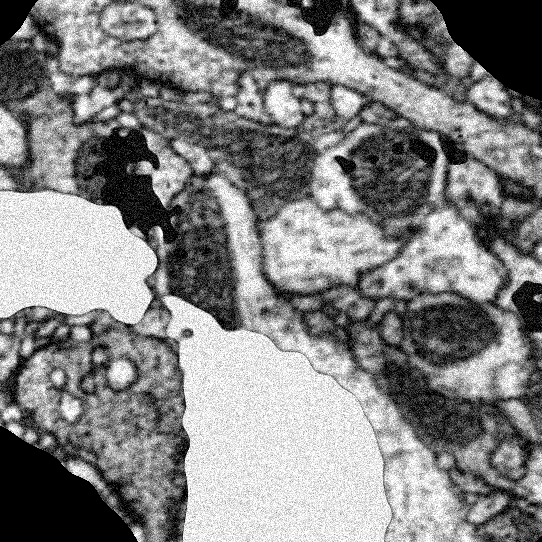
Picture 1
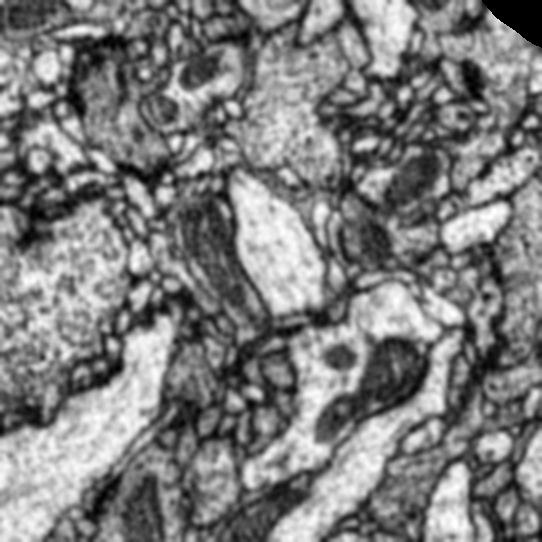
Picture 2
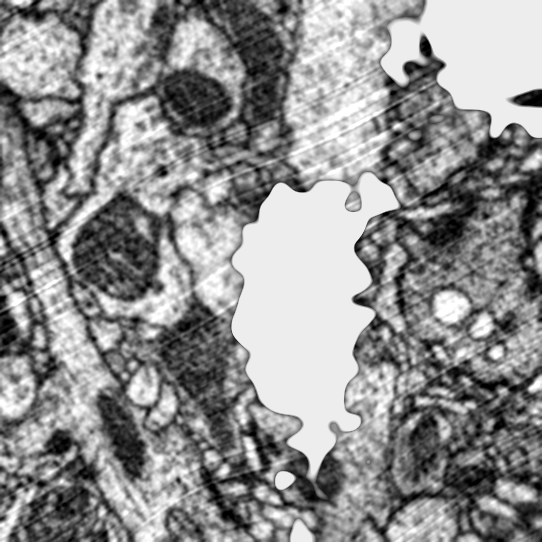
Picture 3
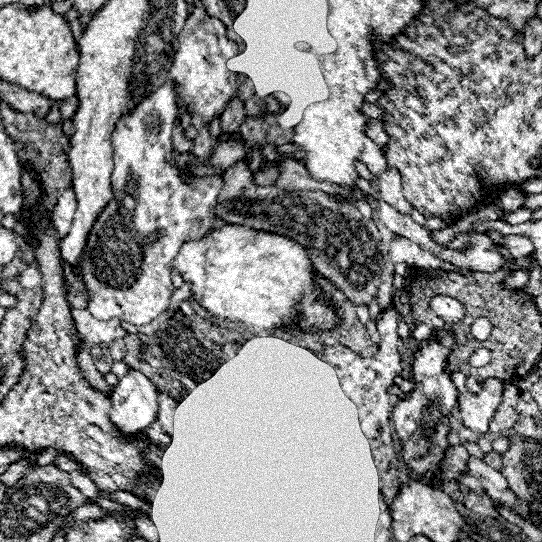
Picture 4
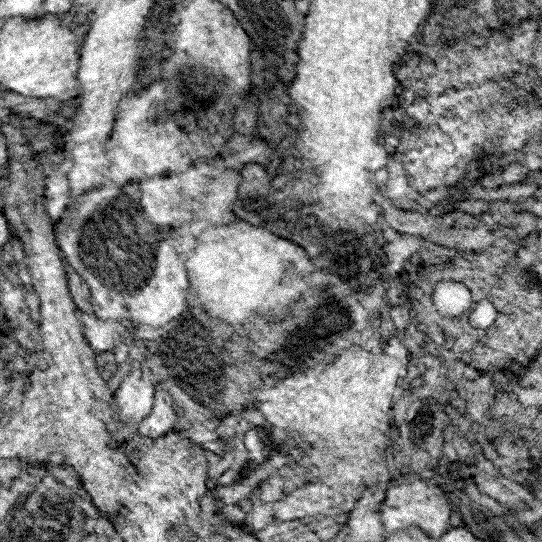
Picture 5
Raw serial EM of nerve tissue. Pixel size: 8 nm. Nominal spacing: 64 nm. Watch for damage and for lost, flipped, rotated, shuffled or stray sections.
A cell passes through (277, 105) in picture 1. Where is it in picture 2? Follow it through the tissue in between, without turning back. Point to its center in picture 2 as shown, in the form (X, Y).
(477, 225)

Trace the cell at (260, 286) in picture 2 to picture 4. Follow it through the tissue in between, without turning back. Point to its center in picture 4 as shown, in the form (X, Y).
(238, 278)

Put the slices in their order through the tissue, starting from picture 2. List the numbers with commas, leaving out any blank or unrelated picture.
2, 4, 5, 3, 1

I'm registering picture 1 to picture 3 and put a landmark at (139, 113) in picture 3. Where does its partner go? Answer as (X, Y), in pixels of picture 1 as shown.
(477, 281)

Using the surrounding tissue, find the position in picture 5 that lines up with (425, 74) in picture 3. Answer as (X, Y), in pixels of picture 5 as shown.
(425, 63)

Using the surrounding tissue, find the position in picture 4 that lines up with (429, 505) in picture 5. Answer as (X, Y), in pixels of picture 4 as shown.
(440, 518)

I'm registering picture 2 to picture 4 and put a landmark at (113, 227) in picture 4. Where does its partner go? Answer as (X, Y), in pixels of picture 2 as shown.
(377, 398)

